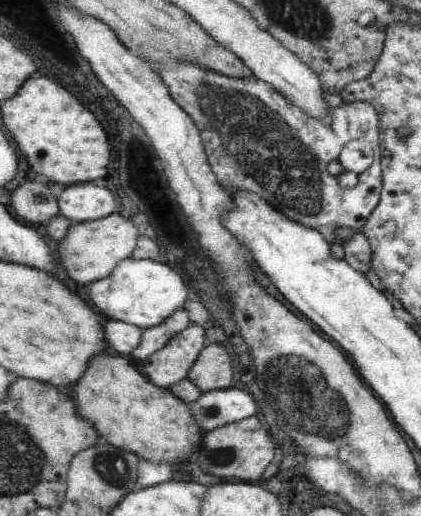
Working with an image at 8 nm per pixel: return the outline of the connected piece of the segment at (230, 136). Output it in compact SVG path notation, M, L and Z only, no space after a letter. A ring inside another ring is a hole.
M163 60L151 64L168 85L173 100L176 101L200 128L204 140L206 154L212 164L217 180L227 190L252 191L263 199L269 200L282 214L301 222L304 226L317 228L329 243L339 243L338 229L348 227L354 234L343 243L344 258L357 268L357 271L369 273L372 268L372 244L362 230L371 214L379 205L384 186L382 169L380 112L371 103L354 102L332 108L329 117L317 119L307 115L300 107L283 96L271 83L258 77L251 79L230 79L228 75L211 72L201 67L197 61ZM355 139L365 139L374 150L371 167L358 175L358 184L353 189L339 185L337 177L329 173L329 163L341 157L341 149Z

